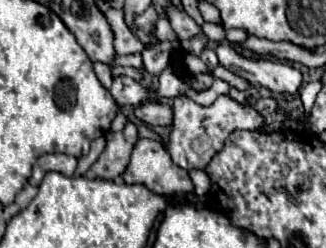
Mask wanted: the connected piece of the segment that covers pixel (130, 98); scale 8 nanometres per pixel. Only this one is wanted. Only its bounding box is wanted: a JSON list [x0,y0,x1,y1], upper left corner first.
[111,77,159,107]

